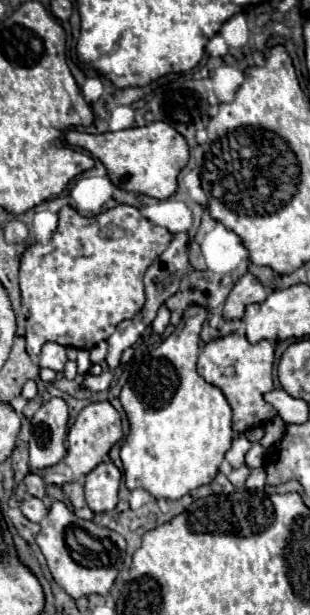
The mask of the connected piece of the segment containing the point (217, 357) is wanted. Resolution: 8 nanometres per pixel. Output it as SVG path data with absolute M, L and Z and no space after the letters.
M232 333L206 343L198 357L198 373L208 383L222 389L234 411L232 417L234 433L246 433L254 425L266 425L270 419L278 415L278 411L264 401L264 393L274 389L272 371L274 371L274 347L268 341L252 345L240 333Z

